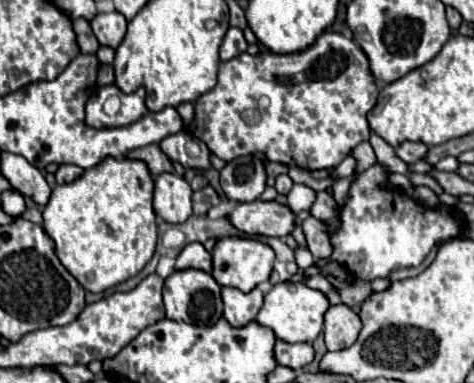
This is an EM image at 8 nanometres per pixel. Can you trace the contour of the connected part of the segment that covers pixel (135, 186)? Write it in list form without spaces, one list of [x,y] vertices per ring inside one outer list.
[[[106,158],[72,184],[52,190],[42,210],[44,232],[54,240],[62,266],[88,292],[104,292],[136,276],[156,248],[156,214],[152,208],[154,178],[140,160]]]

